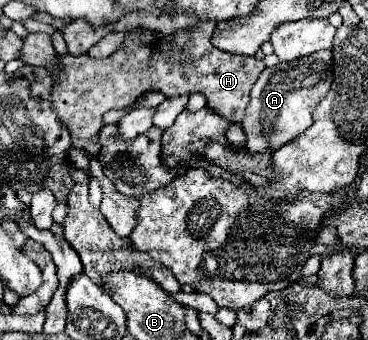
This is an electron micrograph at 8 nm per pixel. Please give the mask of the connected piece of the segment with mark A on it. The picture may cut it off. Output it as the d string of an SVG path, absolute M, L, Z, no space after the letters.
M318 51L294 61L282 61L272 69L264 69L250 93L242 129L246 133L246 151L250 155L276 151L294 141L312 125L312 111L326 97L332 83L332 53Z

